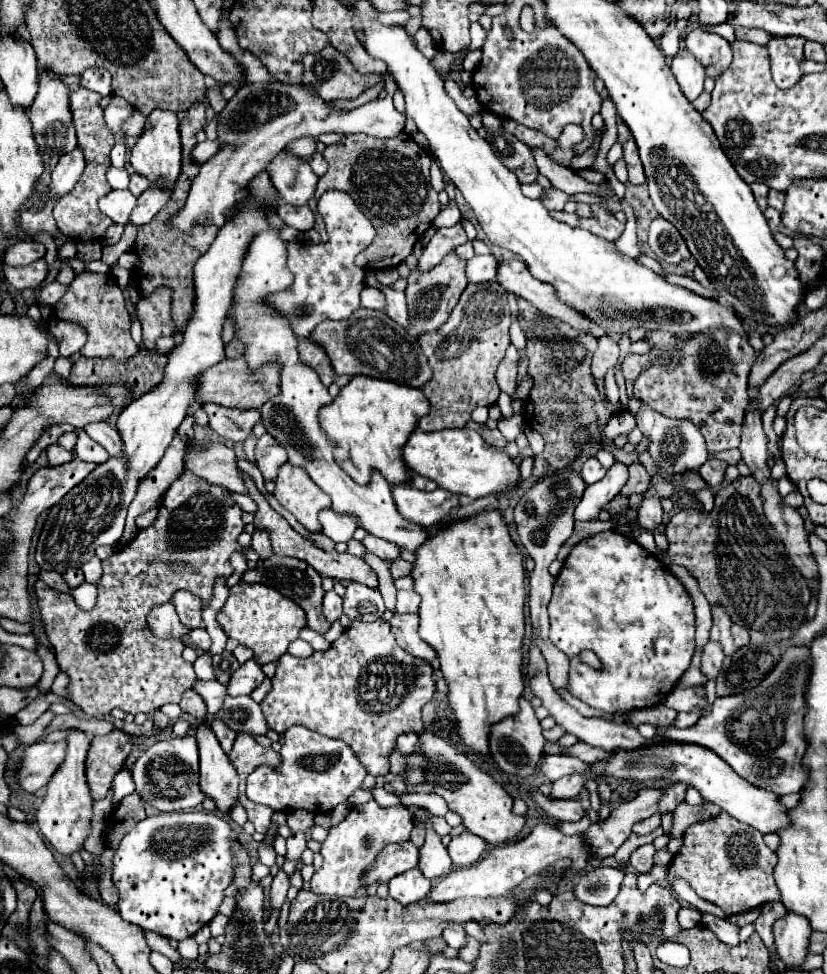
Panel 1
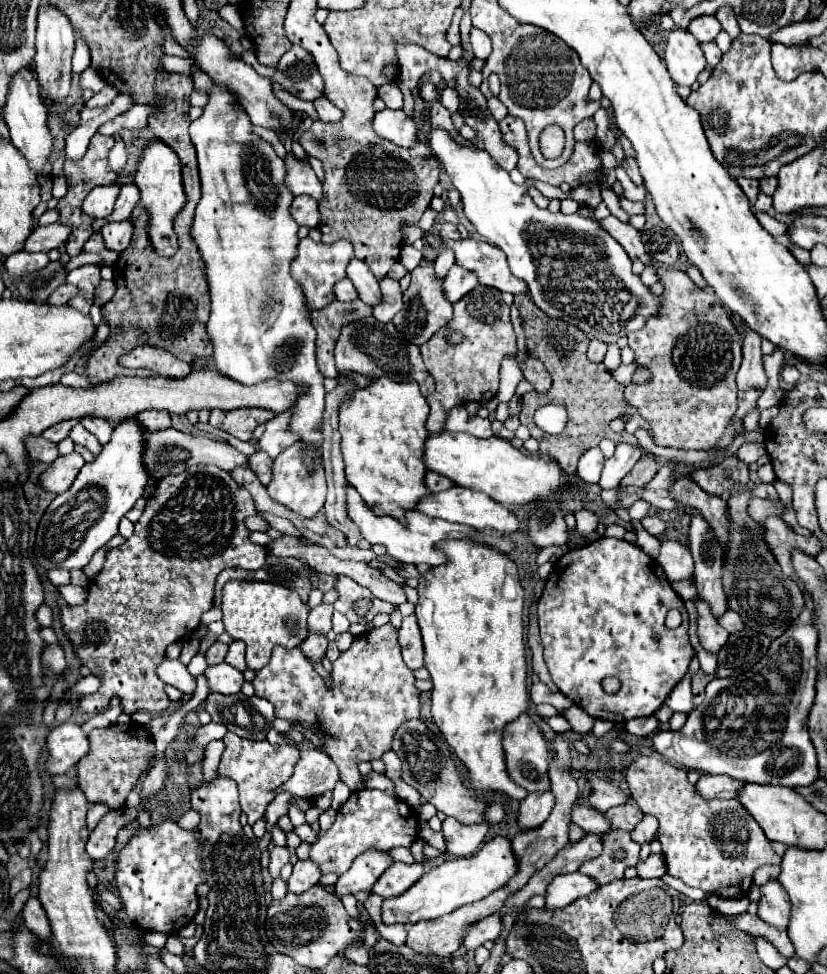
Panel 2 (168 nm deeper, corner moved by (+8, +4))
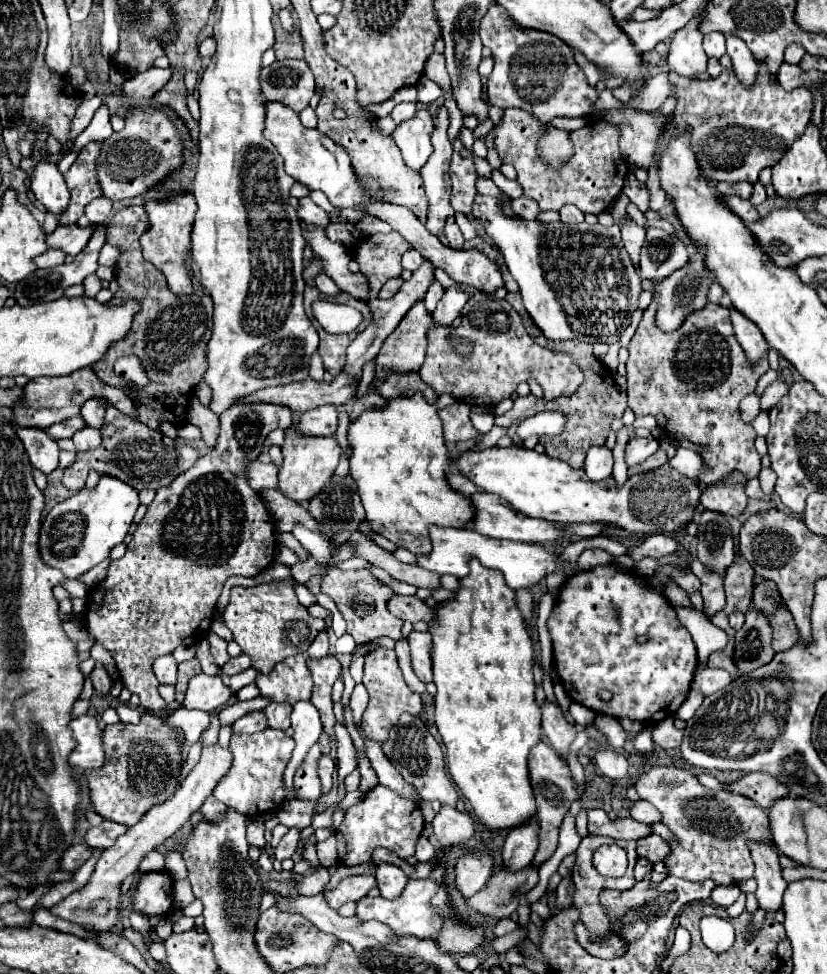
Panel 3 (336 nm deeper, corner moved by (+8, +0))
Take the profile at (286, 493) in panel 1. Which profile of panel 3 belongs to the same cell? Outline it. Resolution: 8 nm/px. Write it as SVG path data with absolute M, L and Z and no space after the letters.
M286 429L286 439L282 445L284 461L280 467L280 483L278 489L284 491L292 501L308 501L316 491L322 491L324 483L334 475L338 467L338 459L342 453L342 447L332 437L304 437L298 435L294 429Z

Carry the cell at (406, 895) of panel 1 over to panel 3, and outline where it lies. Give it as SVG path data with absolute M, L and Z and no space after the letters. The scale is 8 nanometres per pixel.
M380 863L378 869L376 869L376 881L378 881L382 897L396 899L404 891L404 887L408 883L408 877L404 875L404 871L398 865Z

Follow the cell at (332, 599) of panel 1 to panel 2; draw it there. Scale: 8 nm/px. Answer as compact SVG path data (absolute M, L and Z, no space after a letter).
M320 603L320 605L316 605L316 607L310 611L310 615L308 615L308 629L310 629L310 631L328 633L328 631L332 629L332 623L330 623L332 611L334 611L332 603Z

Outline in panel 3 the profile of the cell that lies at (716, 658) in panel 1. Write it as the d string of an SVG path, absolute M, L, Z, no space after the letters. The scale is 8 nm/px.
M696 559L690 563L690 569L692 569L692 573L694 573L694 575L700 579L700 583L702 583L700 593L702 593L702 599L704 599L704 613L706 613L708 617L716 615L716 613L724 607L724 603L726 603L724 579L722 579L718 573L708 571L708 567L706 567L704 563L696 561Z

